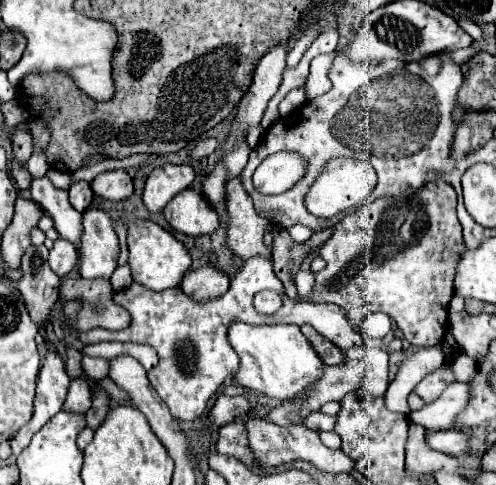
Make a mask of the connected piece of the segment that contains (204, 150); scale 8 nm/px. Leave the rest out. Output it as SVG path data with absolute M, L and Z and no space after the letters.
M208 138L208 140L202 140L200 144L198 144L198 148L194 148L192 150L192 160L196 160L196 158L204 158L204 156L210 156L210 154L214 154L218 150L218 140L216 138Z

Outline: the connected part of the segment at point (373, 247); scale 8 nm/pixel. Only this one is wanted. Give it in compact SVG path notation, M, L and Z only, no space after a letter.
M436 176L436 180L412 192L412 196L380 196L334 226L332 236L318 250L318 256L324 258L326 268L316 274L312 294L296 296L296 302L316 304L322 300L342 300L342 308L346 308L350 320L358 324L362 324L362 320L372 312L384 312L396 320L404 338L412 346L436 346L446 334L448 304L454 296L452 280L462 252L460 236L462 226L456 218L456 198L452 198L452 186L442 176Z

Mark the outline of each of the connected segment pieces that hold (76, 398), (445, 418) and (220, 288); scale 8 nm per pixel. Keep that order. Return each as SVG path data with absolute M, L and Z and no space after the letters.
M82 378L72 380L62 410L72 412L72 414L84 414L90 408L90 404L92 404L92 400L90 400L90 388L88 388L88 384Z
M452 382L438 400L418 412L410 412L410 420L426 430L446 430L454 426L458 412L464 412L464 406L468 406L468 394L468 384Z
M204 264L196 270L190 270L180 282L180 288L194 300L206 300L206 298L220 296L228 290L228 286L230 286L228 274L212 264Z

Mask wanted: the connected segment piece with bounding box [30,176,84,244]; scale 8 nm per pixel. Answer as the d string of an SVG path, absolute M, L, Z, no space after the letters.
M44 176L42 180L32 180L30 194L32 200L38 202L38 206L42 206L42 210L46 210L52 216L58 234L70 240L72 244L78 244L80 232L84 230L82 214L72 208L68 200L68 192L54 188L52 182Z

